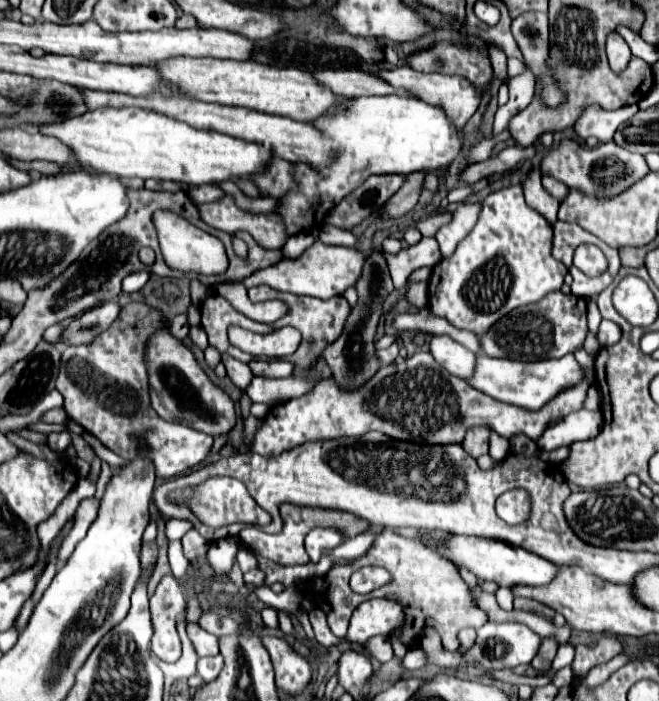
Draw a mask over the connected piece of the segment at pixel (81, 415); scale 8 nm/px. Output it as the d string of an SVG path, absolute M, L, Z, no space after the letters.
M129 303L121 309L119 319L95 339L95 343L67 347L61 357L61 371L57 391L65 397L67 415L83 425L89 433L101 439L113 453L123 459L133 459L137 445L129 439L131 433L145 435L151 447L149 457L155 463L157 477L169 479L185 473L189 467L199 465L213 447L213 437L195 431L181 423L163 421L149 405L147 393L147 367L143 347L147 337L163 327L165 317L159 309L145 303Z

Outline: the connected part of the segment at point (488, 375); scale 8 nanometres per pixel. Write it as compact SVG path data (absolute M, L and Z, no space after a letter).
M477 355L475 375L471 375L471 379L465 379L465 381L471 387L491 395L493 399L499 399L499 401L505 401L511 405L519 405L519 407L525 407L529 411L537 411L539 407L543 407L549 399L553 399L563 389L579 383L581 377L583 377L581 367L573 355L565 355L563 359L553 359L553 361L551 359L535 361L535 363Z

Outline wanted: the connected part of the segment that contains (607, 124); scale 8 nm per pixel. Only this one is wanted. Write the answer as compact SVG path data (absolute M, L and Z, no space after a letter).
M597 105L587 107L581 111L581 117L575 121L575 133L581 139L587 139L593 135L593 137L599 137L599 141L607 141L613 137L613 133L621 123L625 123L631 115L637 113L637 109L639 109L637 105L627 105L617 111L605 111Z

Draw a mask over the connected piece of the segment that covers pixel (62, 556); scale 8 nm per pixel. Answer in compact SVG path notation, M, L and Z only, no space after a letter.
M91 497L91 499L83 499L81 503L79 503L79 509L77 509L77 513L75 513L75 527L71 529L71 533L65 537L65 541L63 541L63 545L61 545L61 551L59 551L59 567L69 559L69 555L73 553L73 549L75 549L75 545L85 537L85 533L87 533L87 529L89 529L89 525L95 521L95 517L97 517L97 511L99 511L99 501L95 499L95 497Z

